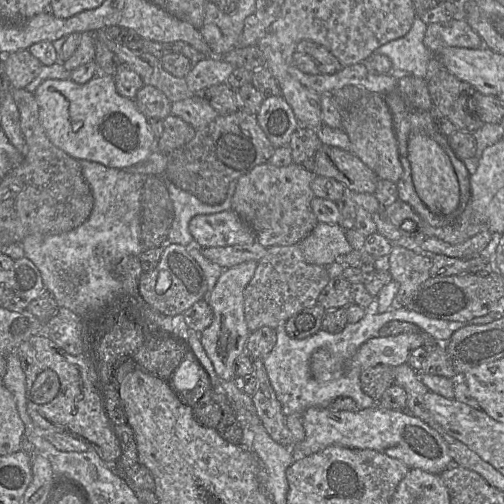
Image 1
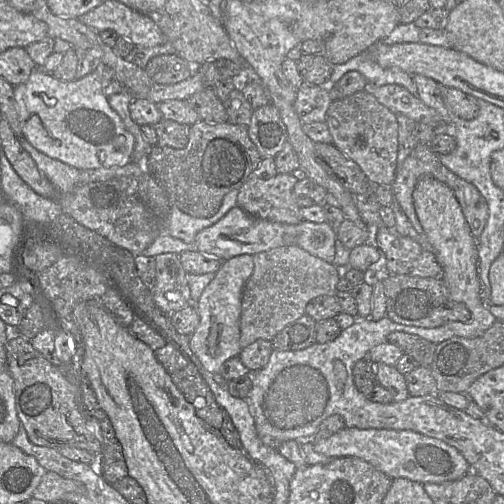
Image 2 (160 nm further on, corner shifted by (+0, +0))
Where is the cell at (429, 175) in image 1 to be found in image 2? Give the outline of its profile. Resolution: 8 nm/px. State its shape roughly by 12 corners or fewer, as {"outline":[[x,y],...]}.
{"outline":[[432,177],[413,191],[426,248],[450,299],[472,315],[443,326],[479,337],[497,320],[480,297],[477,242],[454,192]]}

